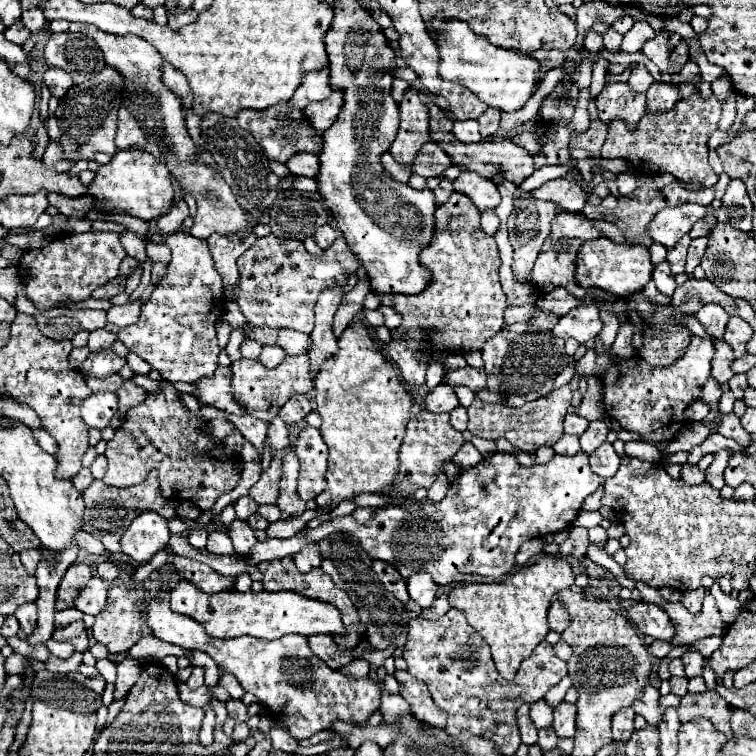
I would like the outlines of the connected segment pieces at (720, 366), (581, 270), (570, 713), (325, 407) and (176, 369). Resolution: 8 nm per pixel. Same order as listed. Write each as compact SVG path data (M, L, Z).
M714 340L714 348L716 348L716 356L714 356L714 360L712 360L712 376L720 382L720 384L724 384L724 382L728 382L732 376L734 376L734 372L732 372L732 362L734 362L734 358L732 358L732 348L728 346L728 342L724 342L724 340Z
M602 236L582 246L576 262L578 262L576 282L580 282L580 286L596 286L622 298L628 294L634 294L636 290L642 290L646 282L652 278L652 268L654 268L646 246L628 244L628 242L616 244L610 238L602 238Z
M560 702L554 708L554 724L552 728L556 730L558 736L572 738L576 734L576 706L570 702Z
M354 322L348 326L340 340L338 340L338 354L324 362L320 372L314 378L316 390L316 412L322 418L320 434L324 444L330 450L328 456L328 470L326 470L326 490L316 496L316 510L324 506L336 506L344 500L354 500L356 494L374 492L380 494L388 490L394 482L398 470L398 448L406 434L406 426L411 418L416 418L421 411L421 406L406 392L402 380L398 378L398 370L392 362L388 362L380 348L376 346L370 330L362 322Z
M176 232L166 238L166 244L172 250L168 274L154 288L146 304L142 304L142 314L138 322L132 326L120 328L118 340L122 340L130 352L144 358L152 366L152 370L158 370L162 378L170 382L198 382L200 378L216 372L218 368L220 348L216 344L216 322L222 316L222 300L224 300L222 280L220 280L220 274L216 274L206 240L194 238L186 232Z

